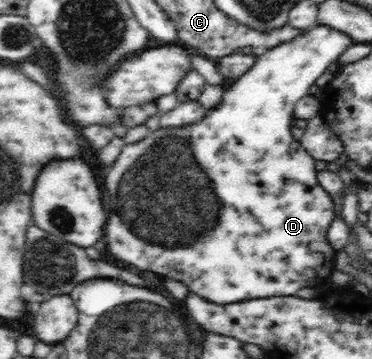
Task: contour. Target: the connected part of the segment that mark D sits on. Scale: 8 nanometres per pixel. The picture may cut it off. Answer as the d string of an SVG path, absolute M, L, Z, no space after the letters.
M318 24L315 27L311 27L305 30L304 34L296 36L291 41L276 45L274 48L265 49L263 54L257 56L252 68L238 77L238 80L232 86L228 86L228 90L221 94L222 98L217 102L217 105L206 110L192 124L180 126L180 128L164 128L161 126L157 131L150 131L148 138L144 138L142 142L124 146L120 154L118 154L118 160L114 162L114 166L106 174L106 190L108 190L110 198L118 202L118 206L113 206L114 214L110 214L111 220L107 222L106 228L108 230L104 234L106 242L108 242L108 252L112 252L116 258L120 258L120 260L124 260L124 262L128 262L132 266L138 266L140 270L150 270L156 275L178 280L178 282L186 285L190 292L196 293L208 302L225 306L248 299L294 296L300 288L318 289L323 286L334 269L334 256L338 252L332 248L330 241L326 238L326 230L328 230L328 226L332 224L335 218L334 203L330 200L330 196L318 186L318 180L316 180L317 170L314 170L314 158L308 158L308 151L300 144L300 141L292 138L292 123L294 122L292 118L294 118L296 102L302 96L308 94L310 87L314 86L316 80L328 70L328 66L336 63L338 58L340 58L340 54L353 44L355 44L354 41L346 33L328 25Z

